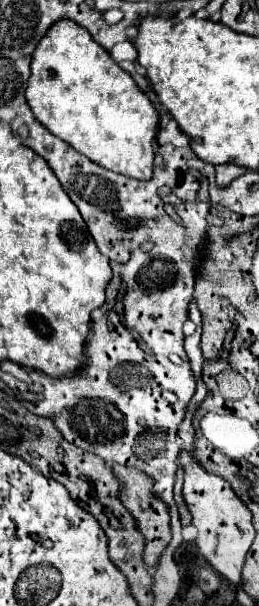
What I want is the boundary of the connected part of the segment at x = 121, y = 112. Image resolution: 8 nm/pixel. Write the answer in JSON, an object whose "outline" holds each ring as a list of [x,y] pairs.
{"outline":[[[62,20],[48,30],[32,56],[26,100],[36,120],[82,156],[130,178],[152,178],[158,110],[82,26]]]}

